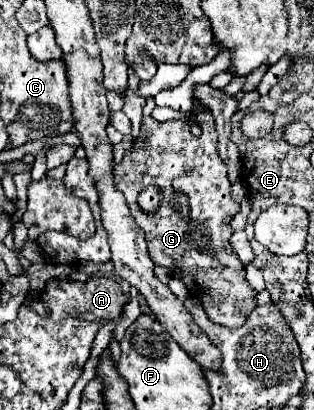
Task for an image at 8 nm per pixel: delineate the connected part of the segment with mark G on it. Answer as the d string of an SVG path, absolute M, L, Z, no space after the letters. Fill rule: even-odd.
M197 112L195 118L201 130L199 136L195 136L191 132L191 126L181 120L157 122L153 118L143 118L139 140L133 142L133 150L125 154L123 162L113 168L113 178L115 178L117 190L123 192L129 210L135 210L137 196L143 188L159 186L163 194L159 214L153 216L151 220L135 220L145 232L149 256L153 264L169 268L175 278L183 280L189 290L189 296L201 300L207 312L207 318L211 322L227 326L227 328L237 328L237 326L243 326L245 318L257 308L257 302L255 302L257 292L247 284L245 266L241 264L239 256L233 252L229 244L229 238L233 234L231 218L239 212L239 204L231 198L231 182L227 178L227 166L217 154L215 120L211 112Z

